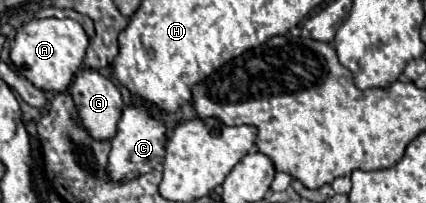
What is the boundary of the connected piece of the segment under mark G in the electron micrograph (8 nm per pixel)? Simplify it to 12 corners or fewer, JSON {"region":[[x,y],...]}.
{"region":[[82,67],[70,87],[82,127],[112,139],[124,101],[96,69]]}

